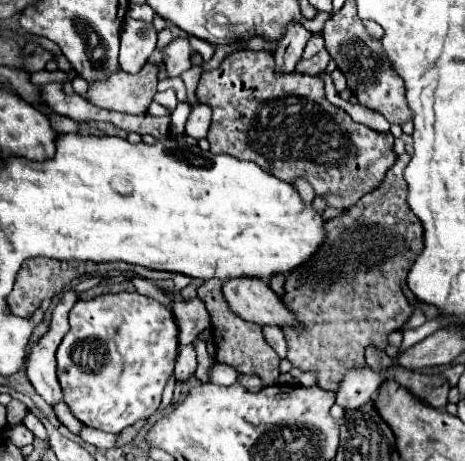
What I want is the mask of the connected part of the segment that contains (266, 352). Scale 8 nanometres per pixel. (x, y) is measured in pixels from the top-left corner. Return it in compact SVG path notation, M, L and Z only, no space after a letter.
M210 279L210 281L204 281L200 287L198 287L198 297L204 301L208 313L210 313L210 319L212 319L212 341L216 345L216 355L218 355L218 361L234 367L238 373L252 373L252 375L258 375L264 385L276 385L278 383L278 363L280 363L280 357L276 355L276 351L266 343L264 335L262 335L262 327L256 325L256 323L250 323L250 321L244 321L242 317L234 315L228 307L228 303L224 301L222 297L222 281L218 279Z

